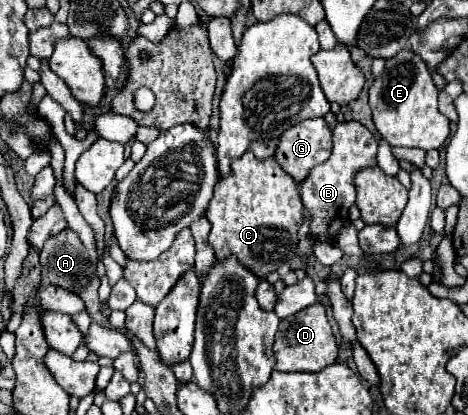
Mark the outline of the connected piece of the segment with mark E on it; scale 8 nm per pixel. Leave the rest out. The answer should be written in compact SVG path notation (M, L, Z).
M404 48L390 60L386 60L384 72L374 80L370 86L370 108L372 108L372 120L376 130L382 134L382 140L386 140L390 146L406 146L406 148L422 148L432 150L440 148L448 134L450 134L450 120L438 112L438 88L432 82L432 76L420 56L414 56L410 48Z

